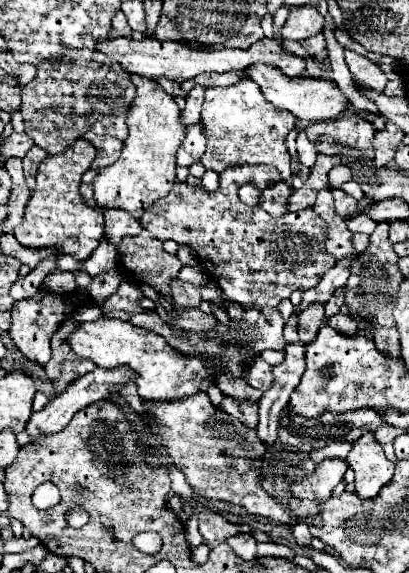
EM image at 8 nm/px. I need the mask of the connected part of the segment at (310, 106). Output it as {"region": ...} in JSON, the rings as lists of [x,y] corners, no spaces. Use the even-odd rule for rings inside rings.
{"region":[[[257,64],[245,70],[245,74],[255,80],[263,92],[263,96],[277,108],[289,110],[291,114],[295,114],[299,120],[303,122],[323,122],[323,120],[333,120],[337,118],[341,112],[345,112],[349,108],[349,98],[339,90],[339,86],[333,80],[325,80],[325,78],[309,78],[309,76],[301,76],[301,78],[289,78],[285,74],[281,74],[277,68],[273,66],[265,66],[265,64]]]}

